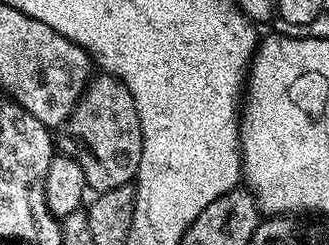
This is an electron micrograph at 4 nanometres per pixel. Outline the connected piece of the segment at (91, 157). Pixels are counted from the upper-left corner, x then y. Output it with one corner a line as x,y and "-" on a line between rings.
99,74
88,80
87,87
83,89
82,98
77,102
71,117
67,119
66,132
67,144
71,147
68,148
70,155
75,157
75,161
81,166
81,170
85,170
87,187
92,193
98,194
117,190
117,186
125,186
134,181
141,166
141,146
143,145
141,118
137,114
133,94
129,94
129,90
123,85
123,81
119,77

